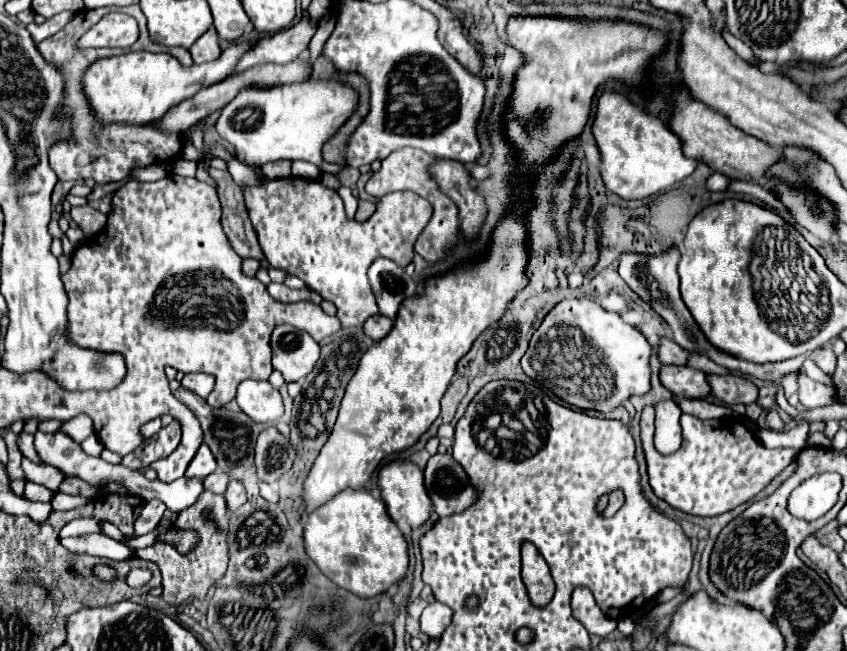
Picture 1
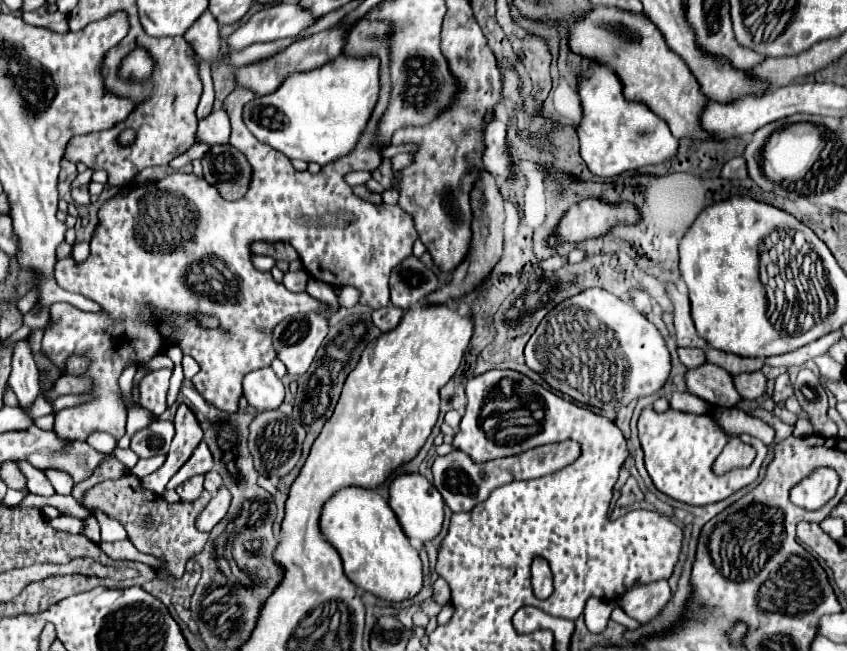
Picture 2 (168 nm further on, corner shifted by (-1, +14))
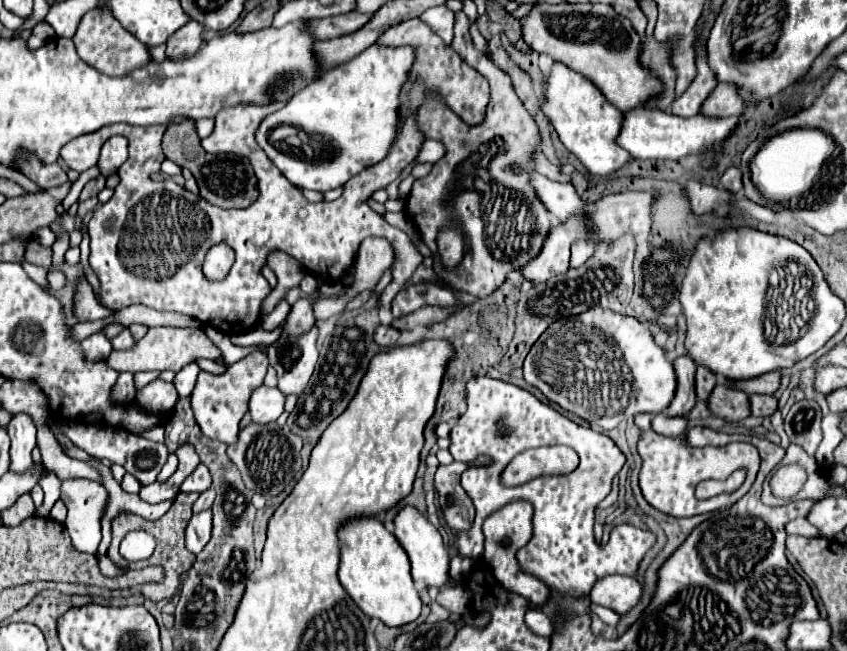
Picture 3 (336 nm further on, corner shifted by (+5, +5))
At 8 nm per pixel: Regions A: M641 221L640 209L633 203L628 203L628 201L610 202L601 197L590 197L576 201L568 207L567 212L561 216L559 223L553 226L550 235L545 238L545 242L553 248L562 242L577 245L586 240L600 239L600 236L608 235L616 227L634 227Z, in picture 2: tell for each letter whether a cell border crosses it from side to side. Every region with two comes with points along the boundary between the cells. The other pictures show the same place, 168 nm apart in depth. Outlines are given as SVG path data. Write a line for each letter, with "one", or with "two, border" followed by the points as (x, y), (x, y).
A: one

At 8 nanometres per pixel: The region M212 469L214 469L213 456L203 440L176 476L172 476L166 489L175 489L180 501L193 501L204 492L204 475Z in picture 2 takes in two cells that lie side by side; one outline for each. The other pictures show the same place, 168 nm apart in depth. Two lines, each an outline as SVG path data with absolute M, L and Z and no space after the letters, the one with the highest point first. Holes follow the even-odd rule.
M203 440L199 446L195 448L195 451L193 451L191 458L179 469L176 476L172 476L166 489L173 490L177 485L186 482L189 478L193 478L193 476L197 475L205 475L212 469L214 469L213 456L209 451L207 443Z
M204 475L193 476L174 489L179 495L180 501L193 501L204 492Z

